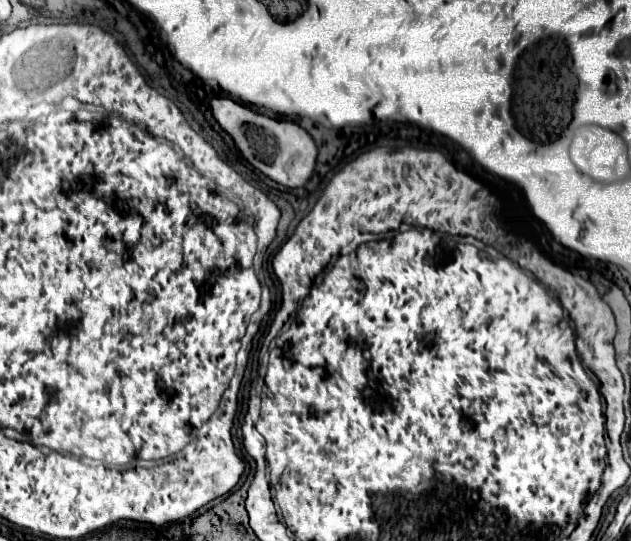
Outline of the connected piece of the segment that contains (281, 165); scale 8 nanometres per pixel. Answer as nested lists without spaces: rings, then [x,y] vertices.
[[[214,98],[210,102],[210,110],[220,128],[232,136],[236,148],[256,170],[288,188],[298,188],[308,182],[316,164],[318,150],[304,128],[300,128],[294,122],[280,122],[264,114],[258,114],[230,98]]]

